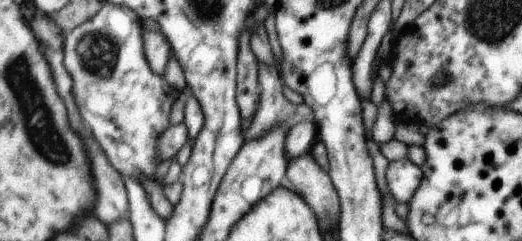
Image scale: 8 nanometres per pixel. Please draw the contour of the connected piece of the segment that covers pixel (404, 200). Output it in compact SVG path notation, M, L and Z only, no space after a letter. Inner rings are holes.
M408 159L389 162L384 177L392 198L398 204L407 205L421 186L421 168Z

